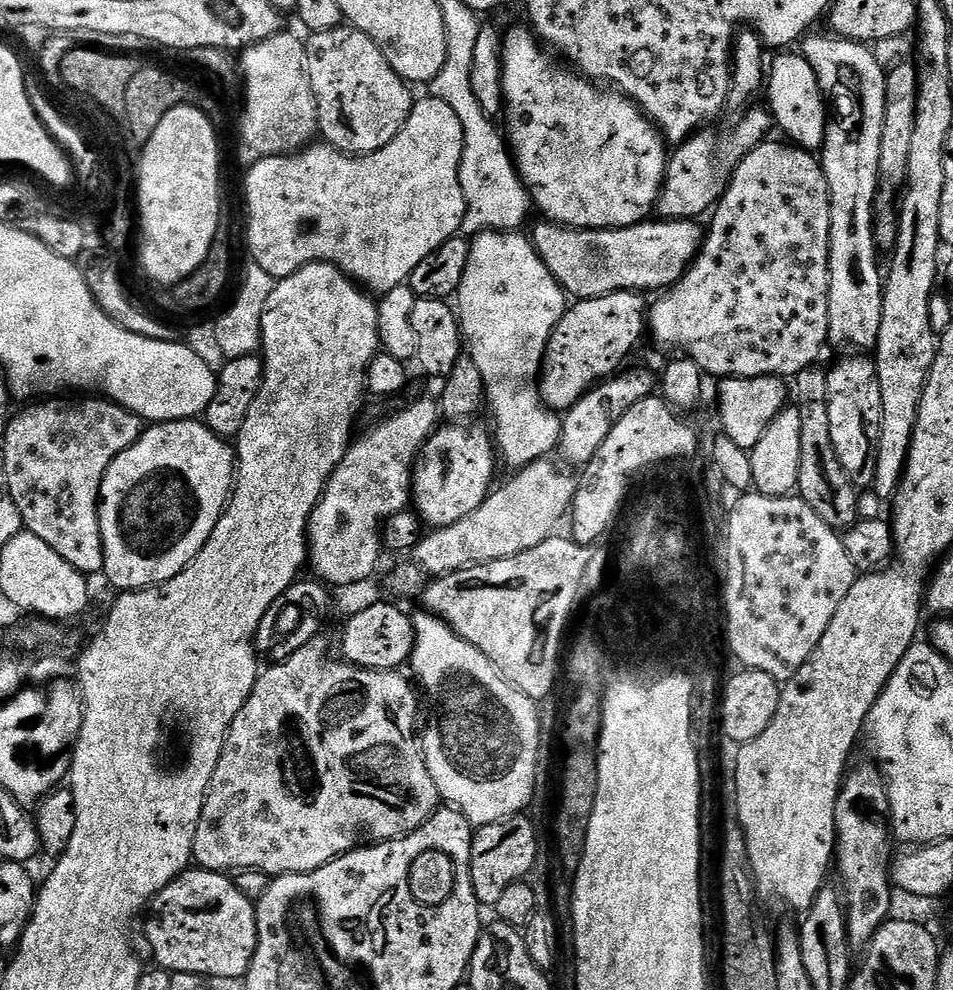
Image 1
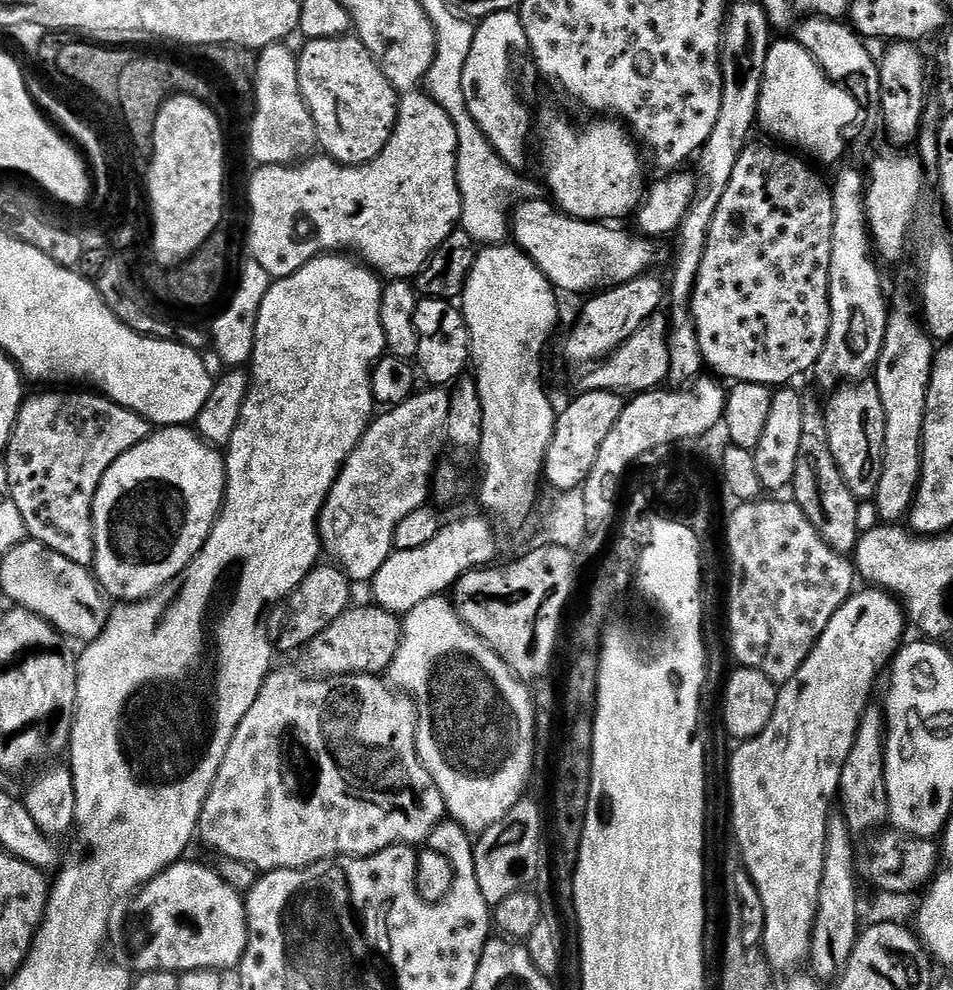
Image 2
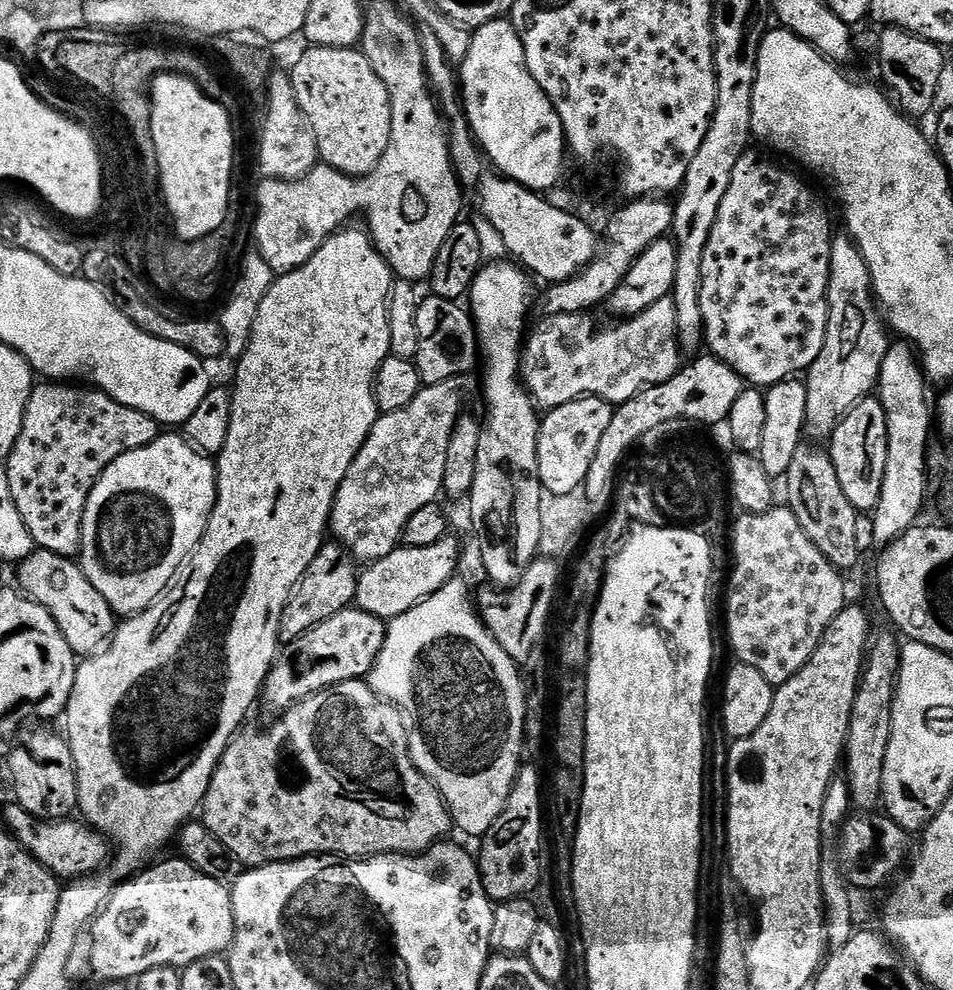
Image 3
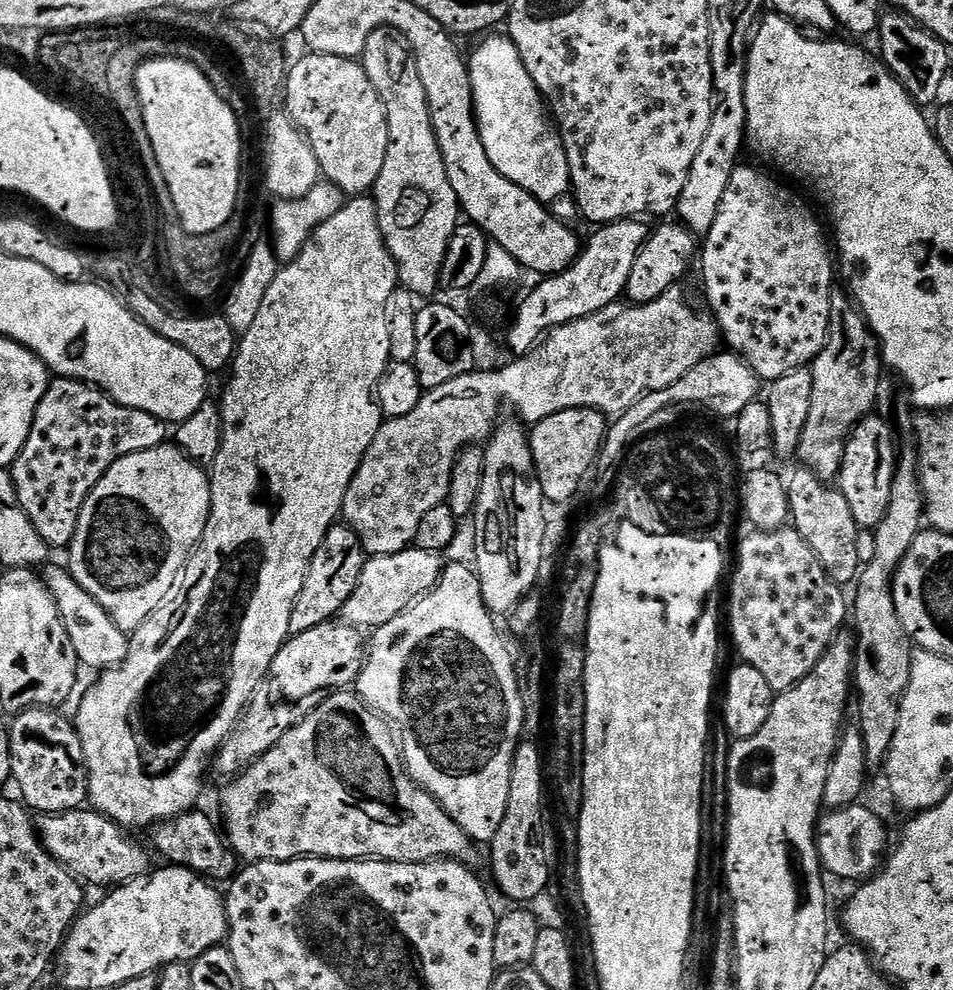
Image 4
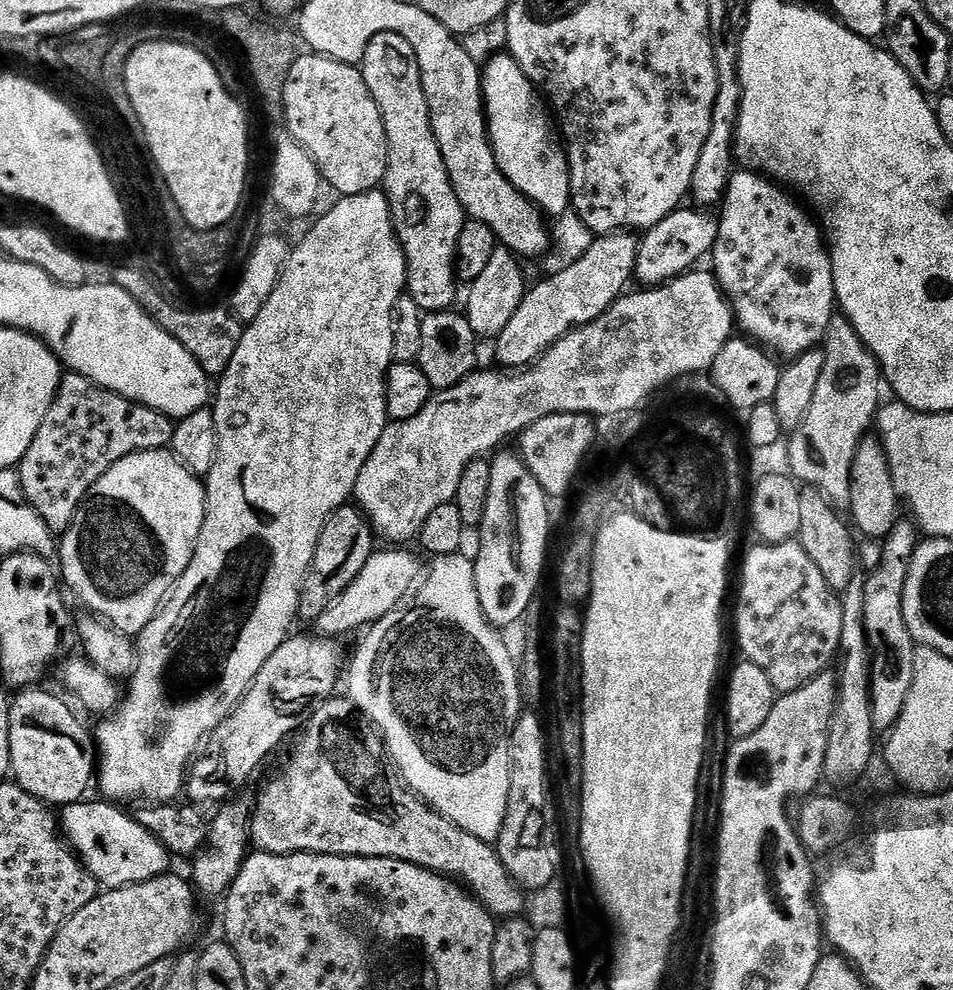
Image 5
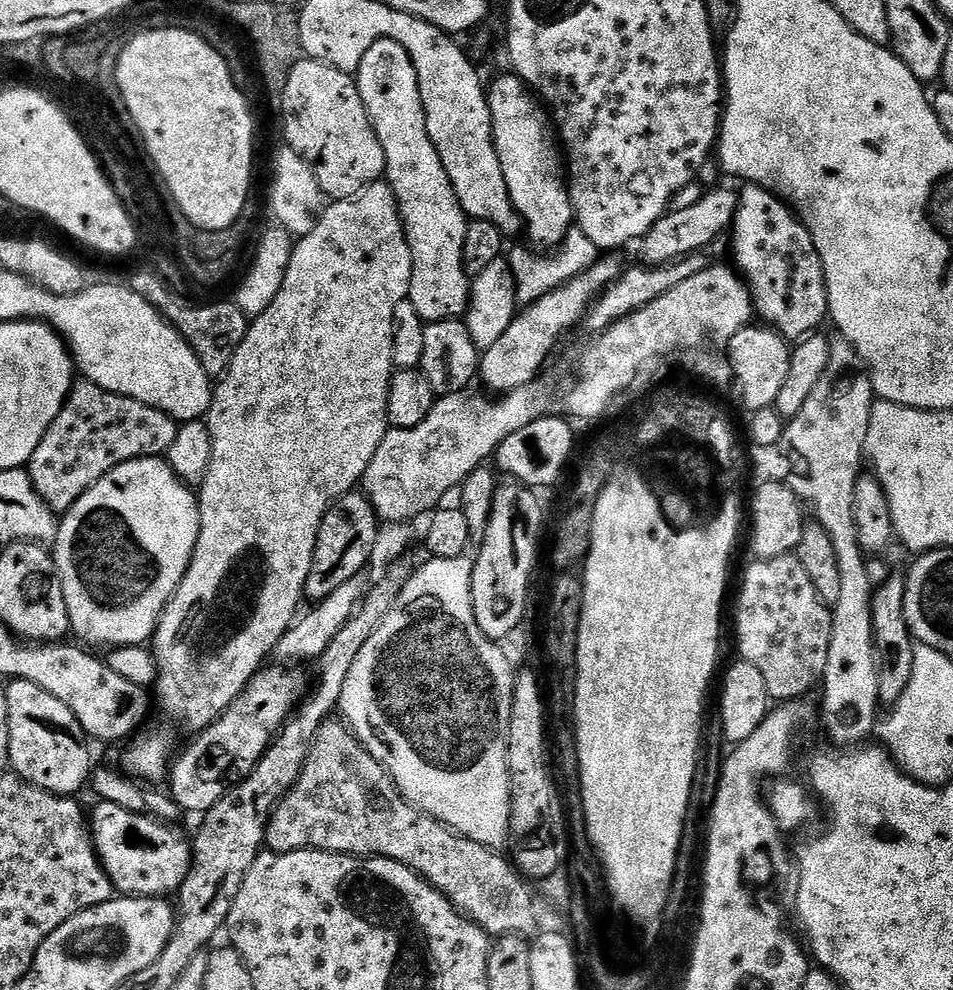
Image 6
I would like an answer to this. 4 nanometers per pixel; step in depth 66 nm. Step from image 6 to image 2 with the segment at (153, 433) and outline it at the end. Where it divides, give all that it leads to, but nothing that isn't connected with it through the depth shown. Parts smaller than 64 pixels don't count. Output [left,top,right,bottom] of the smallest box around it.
[2,390,154,569]

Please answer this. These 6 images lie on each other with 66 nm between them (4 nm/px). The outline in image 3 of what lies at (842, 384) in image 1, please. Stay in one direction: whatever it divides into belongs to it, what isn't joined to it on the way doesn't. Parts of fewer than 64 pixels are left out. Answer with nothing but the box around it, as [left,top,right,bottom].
[826,398,887,514]

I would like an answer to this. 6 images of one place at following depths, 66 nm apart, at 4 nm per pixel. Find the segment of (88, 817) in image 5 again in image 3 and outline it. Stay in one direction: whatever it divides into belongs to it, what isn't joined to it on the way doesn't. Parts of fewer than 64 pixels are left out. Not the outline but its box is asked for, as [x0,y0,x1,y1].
[2,802,109,882]

